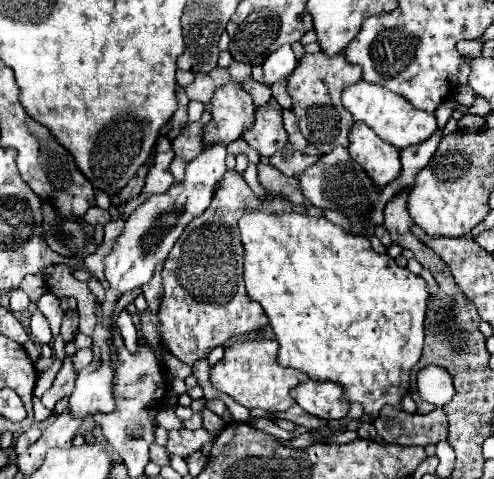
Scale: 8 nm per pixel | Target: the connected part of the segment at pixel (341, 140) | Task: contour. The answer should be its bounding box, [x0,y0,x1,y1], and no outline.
[288,52,362,154]

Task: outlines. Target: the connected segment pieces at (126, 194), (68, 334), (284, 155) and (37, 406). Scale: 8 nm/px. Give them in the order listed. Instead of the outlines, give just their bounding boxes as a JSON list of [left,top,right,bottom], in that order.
[[112,154,154,204],[62,310,78,342],[270,144,318,176],[34,398,54,422]]

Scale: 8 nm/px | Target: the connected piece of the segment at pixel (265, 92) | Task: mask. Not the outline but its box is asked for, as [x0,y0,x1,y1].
[242,80,272,108]

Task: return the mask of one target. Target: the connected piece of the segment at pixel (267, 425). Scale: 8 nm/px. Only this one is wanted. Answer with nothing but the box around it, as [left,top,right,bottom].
[248,418,292,441]

